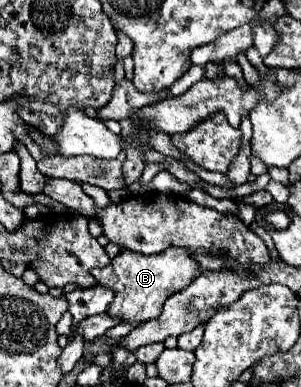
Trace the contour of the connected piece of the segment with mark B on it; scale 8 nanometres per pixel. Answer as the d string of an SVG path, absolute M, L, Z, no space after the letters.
M173 246L153 256L139 256L137 252L123 250L111 260L111 264L107 264L105 268L95 268L91 274L101 286L107 286L115 292L115 300L107 312L113 316L121 316L125 322L141 324L151 318L157 318L163 312L165 298L189 286L191 280L197 278L199 270L197 260L193 260L191 252Z

